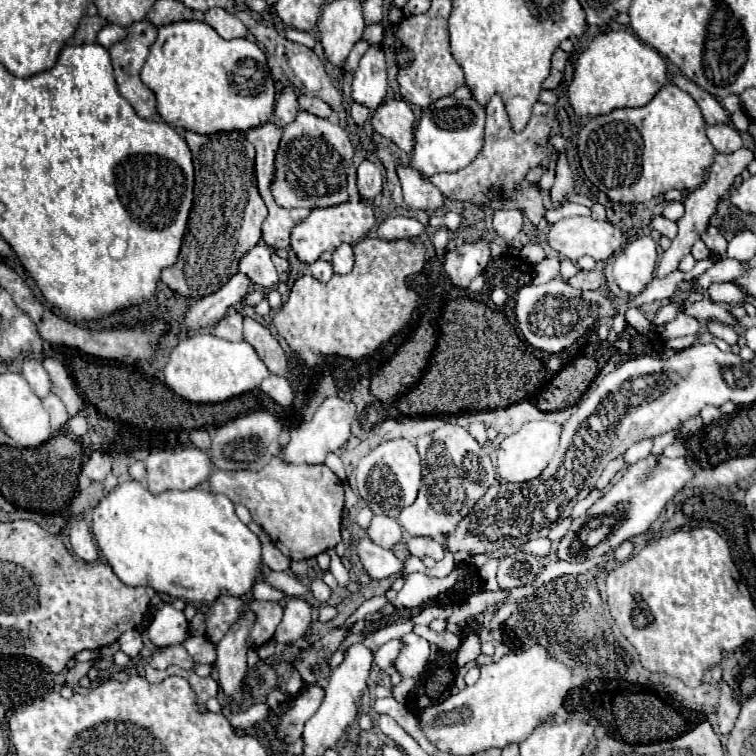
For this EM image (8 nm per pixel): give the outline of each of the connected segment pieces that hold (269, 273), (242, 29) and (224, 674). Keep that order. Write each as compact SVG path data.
M257 243L241 261L239 261L239 271L249 277L253 285L271 289L279 283L277 269L271 261L271 247L265 243Z
M213 7L205 11L205 23L211 25L223 39L247 37L247 27L229 11L221 7Z
M245 611L225 633L225 637L217 643L217 673L219 673L219 683L223 693L231 703L241 703L241 683L245 681L245 655L247 655L247 637L249 631L255 623L255 613Z

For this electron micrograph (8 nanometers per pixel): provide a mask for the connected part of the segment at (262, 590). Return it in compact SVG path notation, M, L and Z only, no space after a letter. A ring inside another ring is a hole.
M257 579L257 583L255 583L251 595L253 595L255 599L259 599L259 601L281 601L281 599L285 597L283 591L279 591L279 589L267 585L263 579Z

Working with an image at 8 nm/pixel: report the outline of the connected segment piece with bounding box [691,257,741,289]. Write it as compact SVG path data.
M723 259L707 269L703 275L691 279L691 285L697 289L707 289L711 283L729 283L737 275L741 275L741 263L737 259Z

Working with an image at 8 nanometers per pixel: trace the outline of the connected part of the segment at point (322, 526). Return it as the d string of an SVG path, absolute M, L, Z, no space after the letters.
M273 457L261 471L221 471L209 477L211 493L223 493L233 503L249 507L253 521L259 523L289 559L307 559L335 547L341 541L343 487L337 475L325 465L293 465Z

